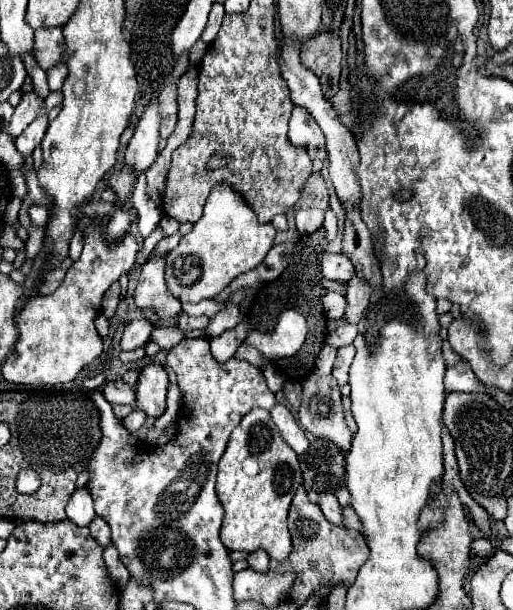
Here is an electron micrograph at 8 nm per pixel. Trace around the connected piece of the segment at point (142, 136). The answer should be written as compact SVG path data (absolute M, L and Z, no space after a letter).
M152 101L146 107L142 119L138 121L134 137L126 149L126 165L134 167L136 173L142 173L156 161L158 141L160 141L160 123L162 123L160 103Z

